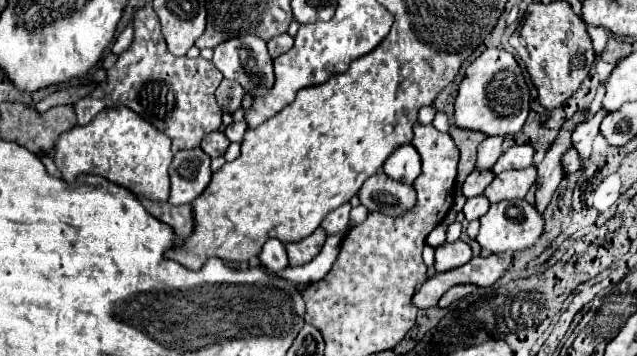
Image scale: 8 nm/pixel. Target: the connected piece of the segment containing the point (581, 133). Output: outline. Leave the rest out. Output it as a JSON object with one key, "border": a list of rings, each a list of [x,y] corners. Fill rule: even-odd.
{"border":[[[600,109],[592,119],[580,123],[580,125],[576,127],[576,131],[572,133],[572,145],[574,145],[574,149],[578,149],[578,153],[580,153],[584,159],[590,157],[590,153],[592,153],[592,141],[594,141],[594,137],[600,133],[600,123],[602,123],[602,119],[604,119],[606,115],[608,115],[608,111]]]}

